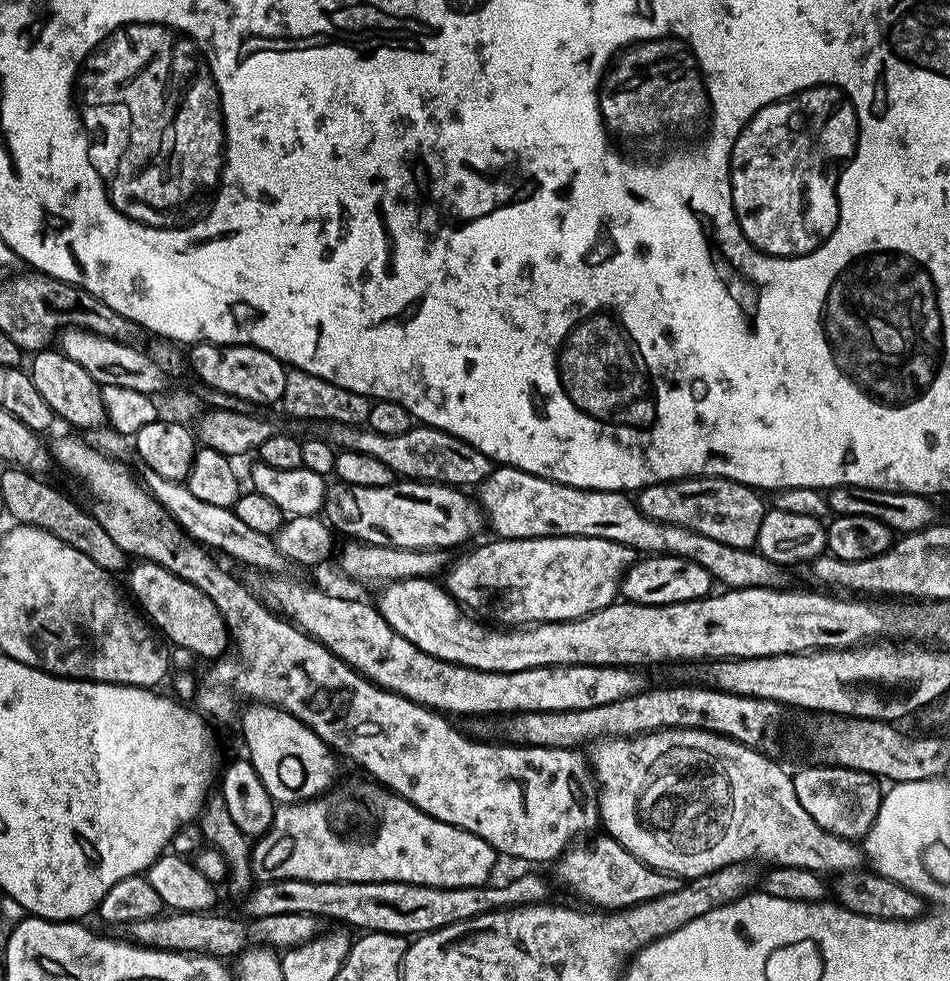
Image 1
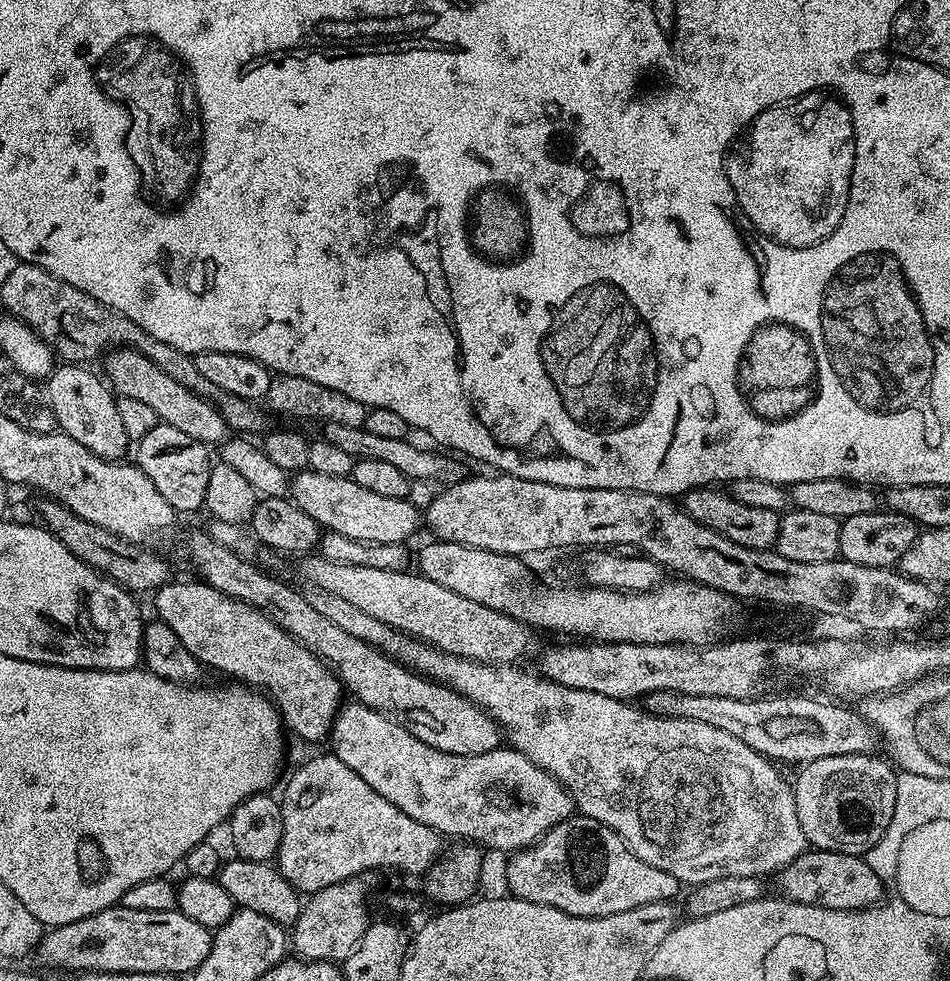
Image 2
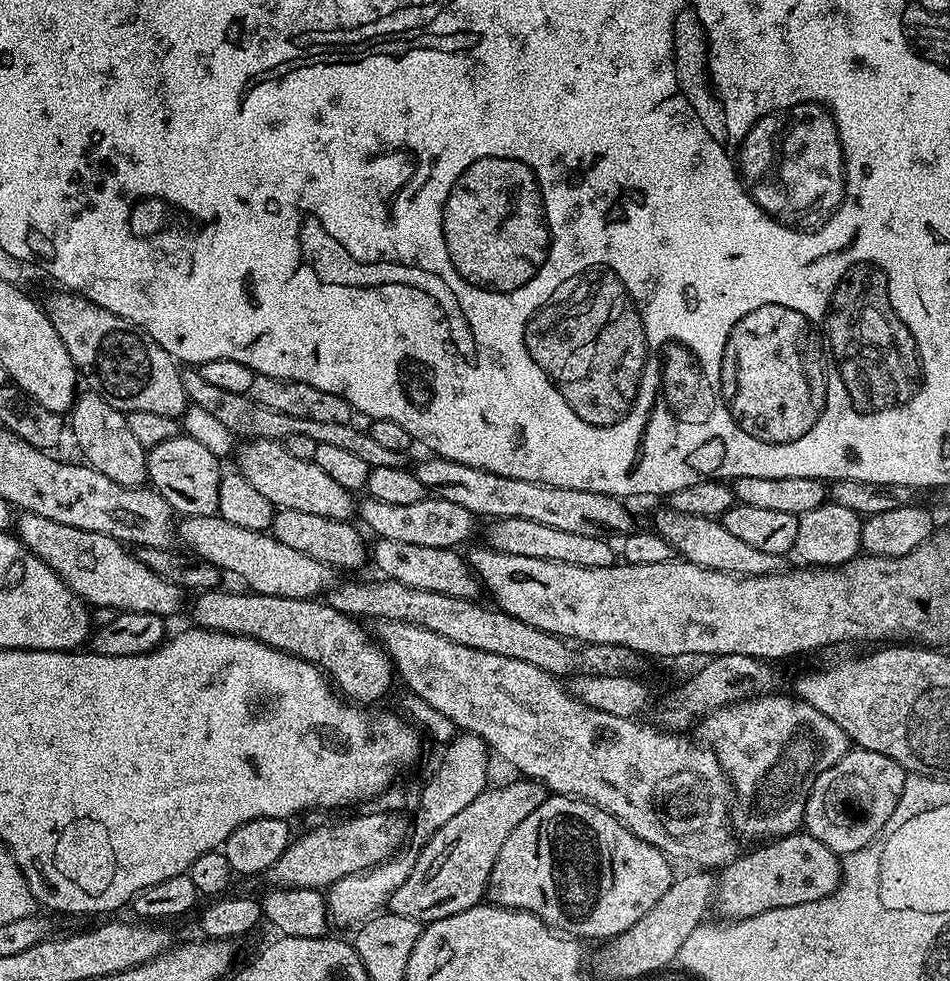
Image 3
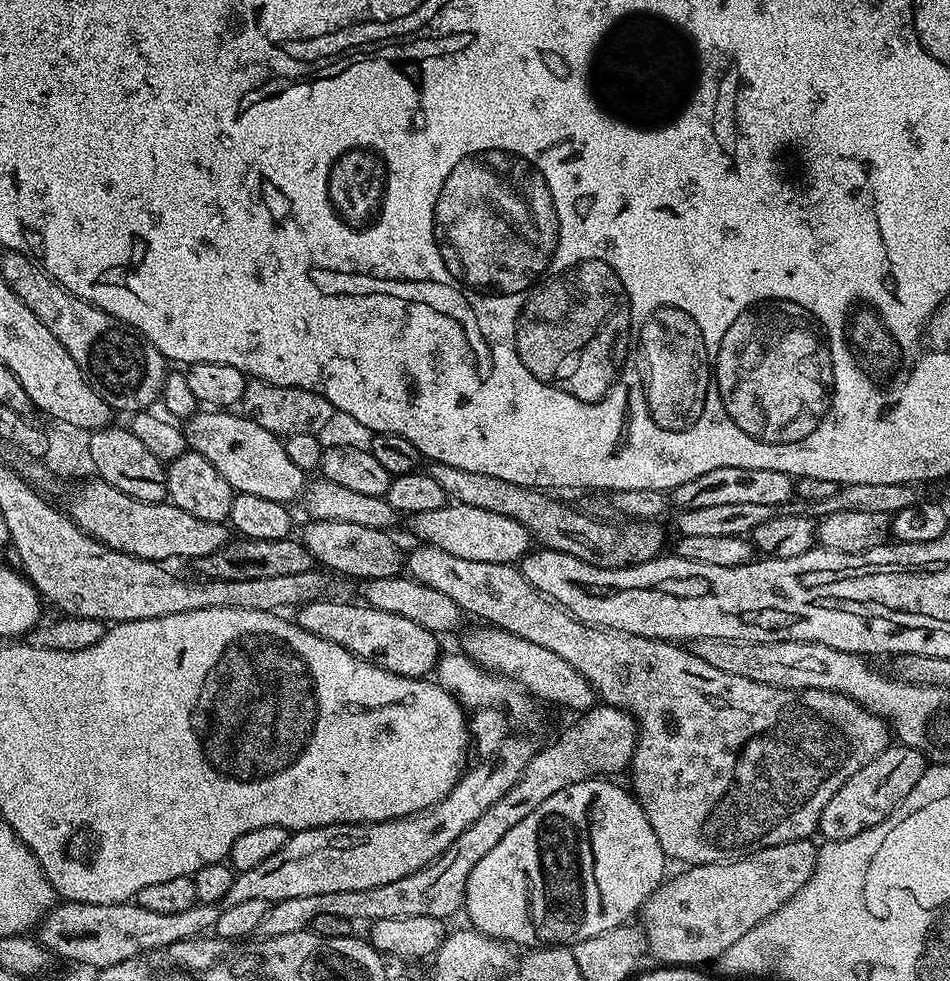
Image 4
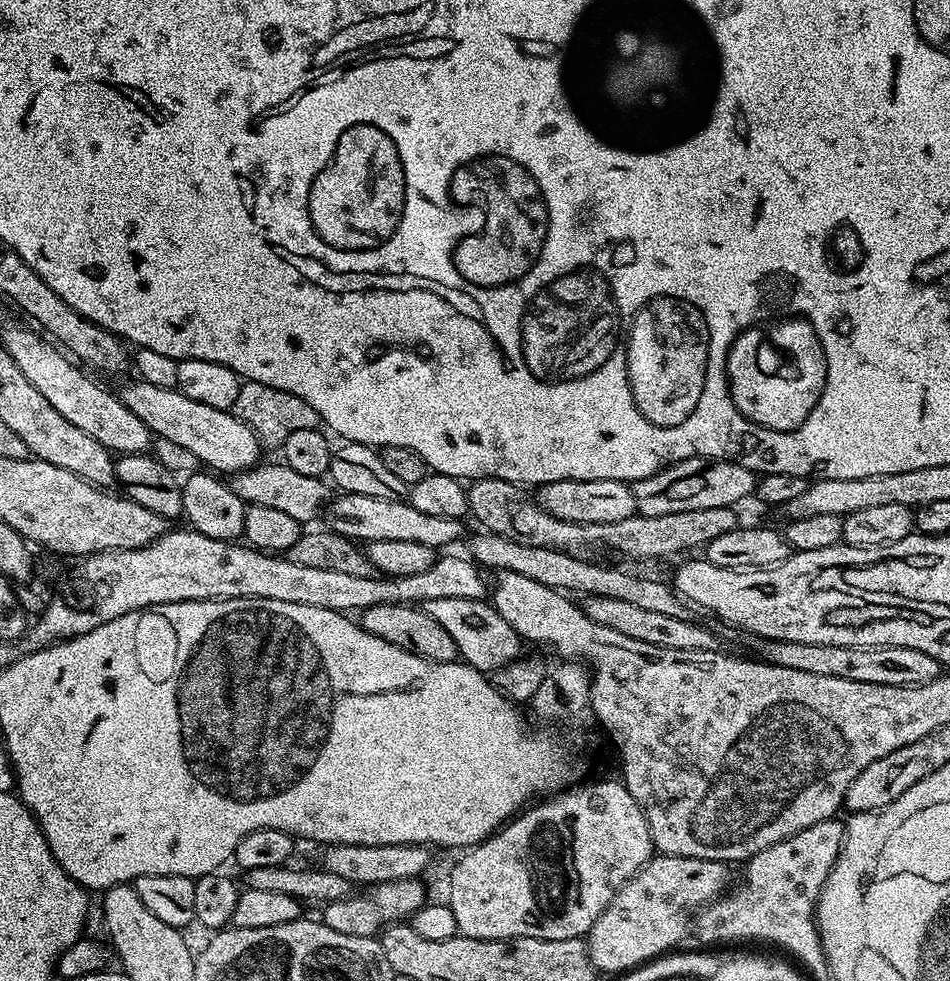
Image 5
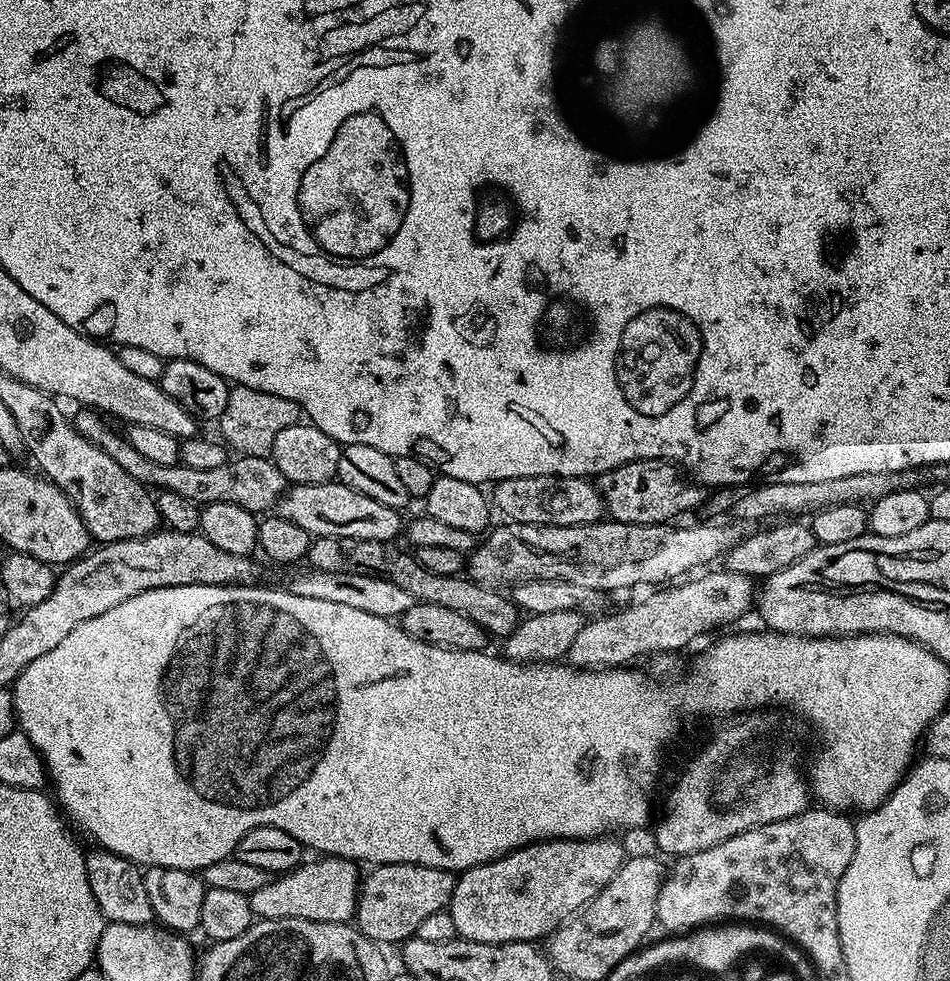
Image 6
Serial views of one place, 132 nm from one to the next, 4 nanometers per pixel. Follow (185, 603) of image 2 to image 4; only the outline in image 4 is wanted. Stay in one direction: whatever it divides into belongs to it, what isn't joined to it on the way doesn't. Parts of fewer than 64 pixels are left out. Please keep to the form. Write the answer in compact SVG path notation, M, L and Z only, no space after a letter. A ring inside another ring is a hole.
M331 598L315 600L300 605L294 622L302 626L302 630L310 630L310 634L318 634L318 638L326 638L326 642L334 642L358 658L406 678L419 680L427 677L442 655L436 641L439 640L437 633L426 630L426 626L418 626L418 622L410 622L410 618L389 614L386 610L374 610L363 602L343 604Z

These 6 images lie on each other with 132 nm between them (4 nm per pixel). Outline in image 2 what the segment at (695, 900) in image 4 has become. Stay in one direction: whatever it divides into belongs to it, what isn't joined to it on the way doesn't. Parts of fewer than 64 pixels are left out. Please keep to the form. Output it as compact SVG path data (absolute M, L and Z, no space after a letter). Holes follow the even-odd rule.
M805 850L801 856L794 858L794 862L775 873L775 880L787 899L799 904L822 906L826 910L860 912L864 908L877 907L886 896L884 879L870 868L864 856L841 852Z

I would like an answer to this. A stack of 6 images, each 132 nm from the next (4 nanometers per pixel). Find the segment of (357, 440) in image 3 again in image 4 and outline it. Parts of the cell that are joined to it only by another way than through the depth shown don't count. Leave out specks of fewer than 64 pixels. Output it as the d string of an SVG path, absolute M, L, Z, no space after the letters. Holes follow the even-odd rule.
M436 461L429 463L426 471L453 503L474 506L475 509L492 510L503 516L512 517L526 526L539 547L581 558L592 566L598 566L599 569L618 569L644 564L646 561L656 559L665 549L664 532L660 528L661 525L655 521L628 520L618 525L598 522L554 500L550 497L553 495L541 489L520 487L506 482L505 479L460 470Z

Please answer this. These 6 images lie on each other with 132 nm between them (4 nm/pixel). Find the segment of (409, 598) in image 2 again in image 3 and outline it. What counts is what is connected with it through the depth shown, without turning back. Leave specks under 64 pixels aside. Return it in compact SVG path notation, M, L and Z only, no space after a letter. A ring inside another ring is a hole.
M218 514L181 519L178 524L178 536L189 544L187 547L191 555L210 562L215 568L219 568L221 573L234 572L238 579L248 583L245 585L251 591L259 592L261 596L310 600L319 597L334 584L334 572L328 565L314 562L314 558L306 558L306 554L278 542L268 532L245 530L243 526L234 526L234 522L226 522L226 518Z

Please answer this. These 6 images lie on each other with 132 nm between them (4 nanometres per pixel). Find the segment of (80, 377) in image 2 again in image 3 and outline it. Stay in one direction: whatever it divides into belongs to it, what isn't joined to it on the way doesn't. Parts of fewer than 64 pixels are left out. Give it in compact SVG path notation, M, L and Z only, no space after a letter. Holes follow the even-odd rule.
M84 390L77 395L70 409L70 436L76 439L88 467L106 474L110 482L118 482L118 486L127 488L139 488L149 483L148 453L138 438L130 434L127 415L110 406L110 402L96 392Z

